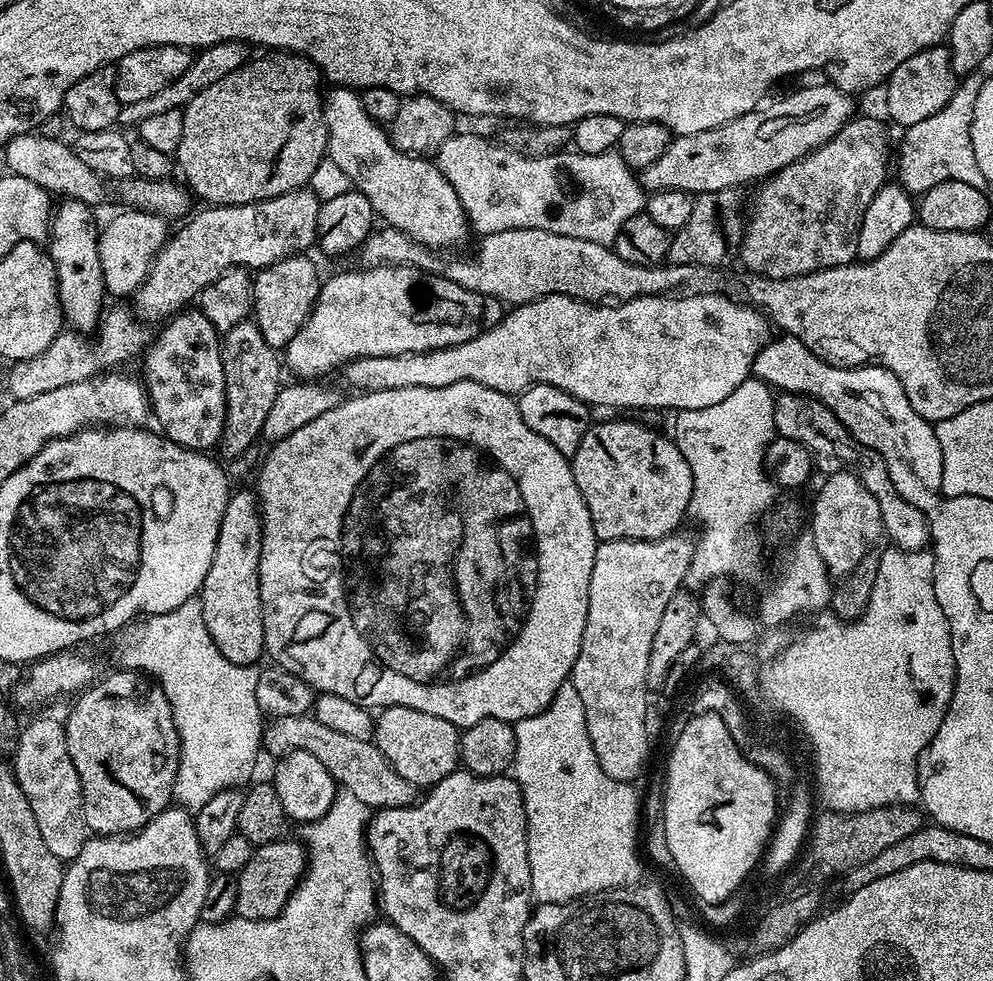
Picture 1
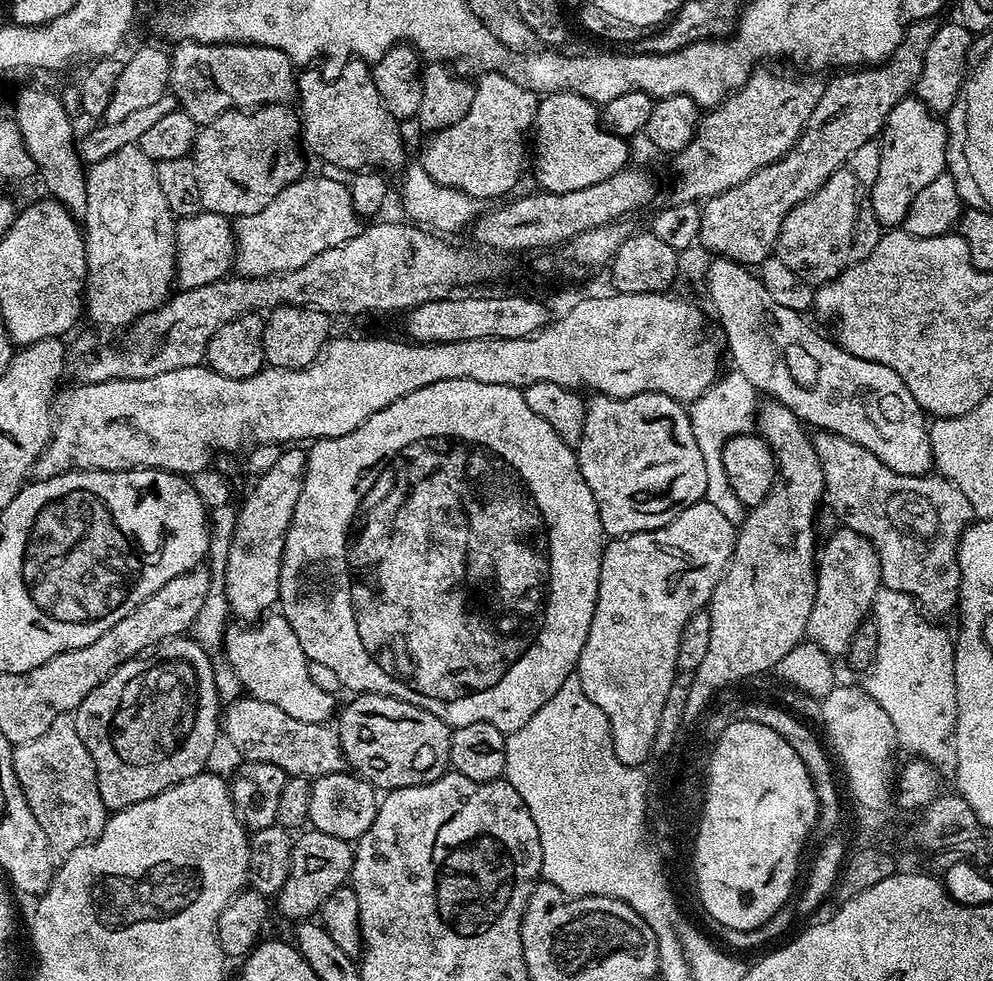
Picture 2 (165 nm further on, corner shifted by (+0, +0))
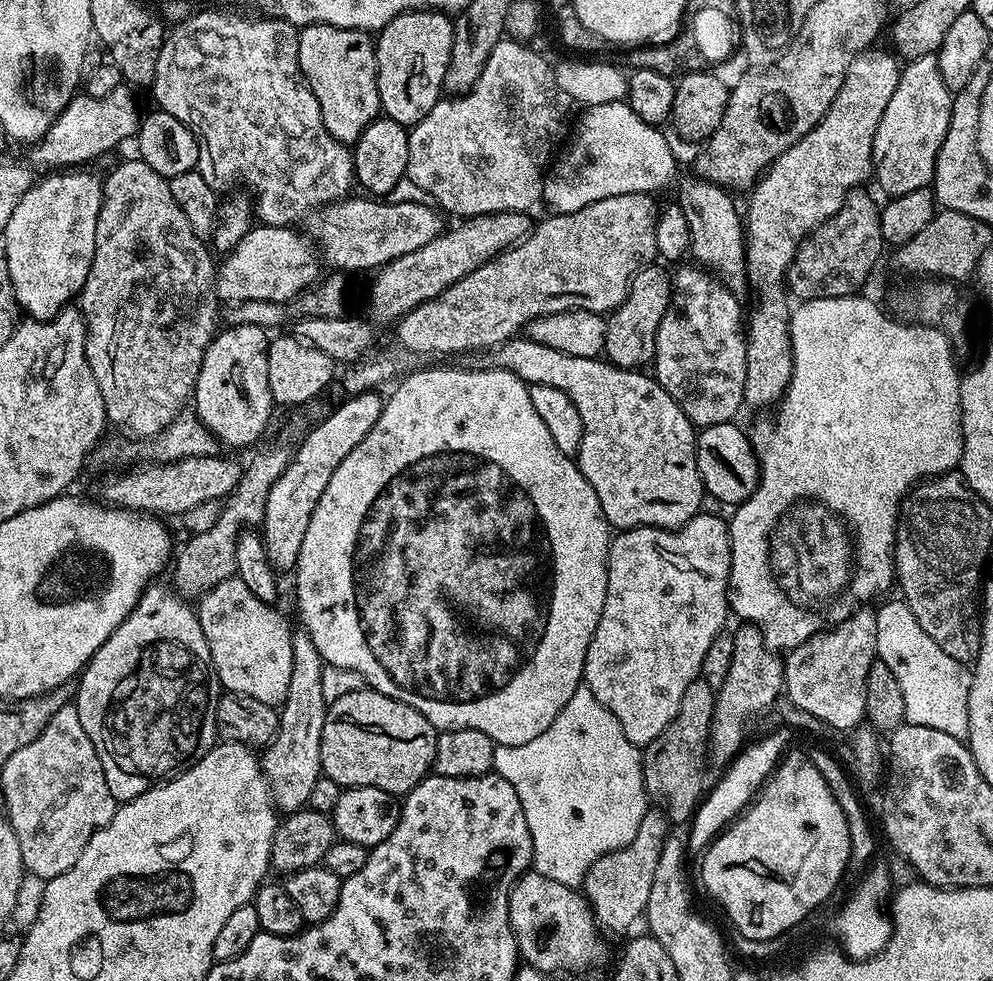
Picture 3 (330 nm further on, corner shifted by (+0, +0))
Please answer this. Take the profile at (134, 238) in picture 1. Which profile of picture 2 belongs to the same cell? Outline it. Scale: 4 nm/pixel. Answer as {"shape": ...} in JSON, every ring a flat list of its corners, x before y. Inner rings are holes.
{"shape":[[202,210,197,216,177,219,175,283,181,289,186,289,225,279,233,271,237,251,238,241,234,235,234,224,229,217]]}

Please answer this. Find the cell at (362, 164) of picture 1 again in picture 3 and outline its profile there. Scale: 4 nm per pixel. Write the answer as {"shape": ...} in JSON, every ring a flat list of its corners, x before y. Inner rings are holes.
{"shape":[[307,24,299,29,298,62,304,80,310,86,322,110,326,130,349,146,381,115,376,85,376,45,373,37,357,28,339,28,329,24]]}

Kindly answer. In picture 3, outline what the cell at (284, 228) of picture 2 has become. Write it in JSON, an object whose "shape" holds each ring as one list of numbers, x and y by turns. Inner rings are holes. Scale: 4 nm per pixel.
{"shape":[[356,195,324,205,324,217,316,224,315,239,324,243,323,259,336,267,333,269,345,273,364,272,367,268,379,270,394,258,402,258,402,254,410,254,410,250,418,250,418,246,434,242,434,238,445,231,446,224,440,221,441,213,432,204,393,202,388,198]]}

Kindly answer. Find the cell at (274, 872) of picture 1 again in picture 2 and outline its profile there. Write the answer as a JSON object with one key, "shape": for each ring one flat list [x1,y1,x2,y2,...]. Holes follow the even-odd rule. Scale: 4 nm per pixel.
{"shape":[[313,828,301,831,293,839,288,877,276,894,279,912,291,922,313,917,326,898,351,879,354,856,355,849,347,840]]}

